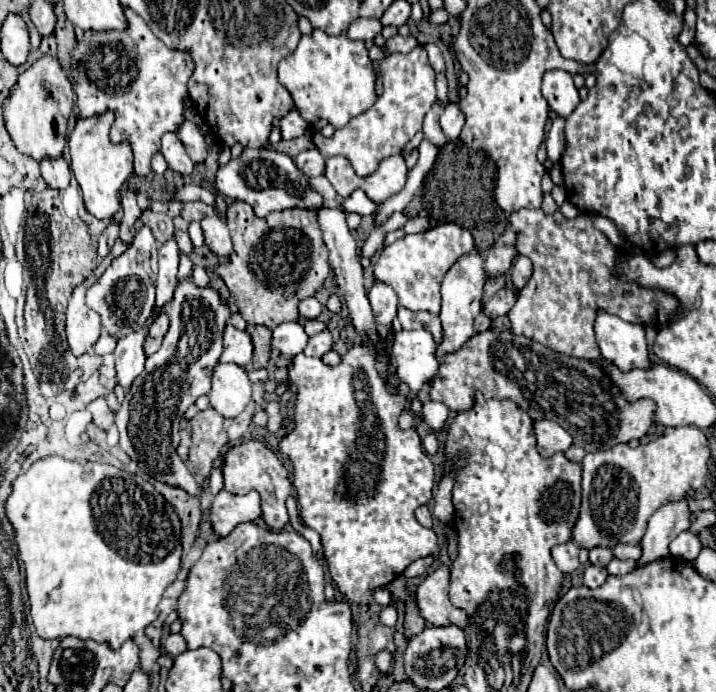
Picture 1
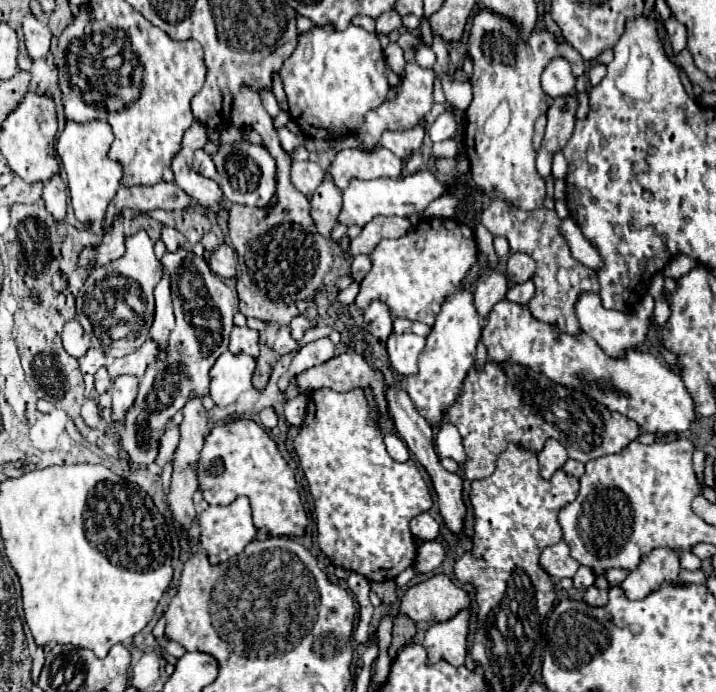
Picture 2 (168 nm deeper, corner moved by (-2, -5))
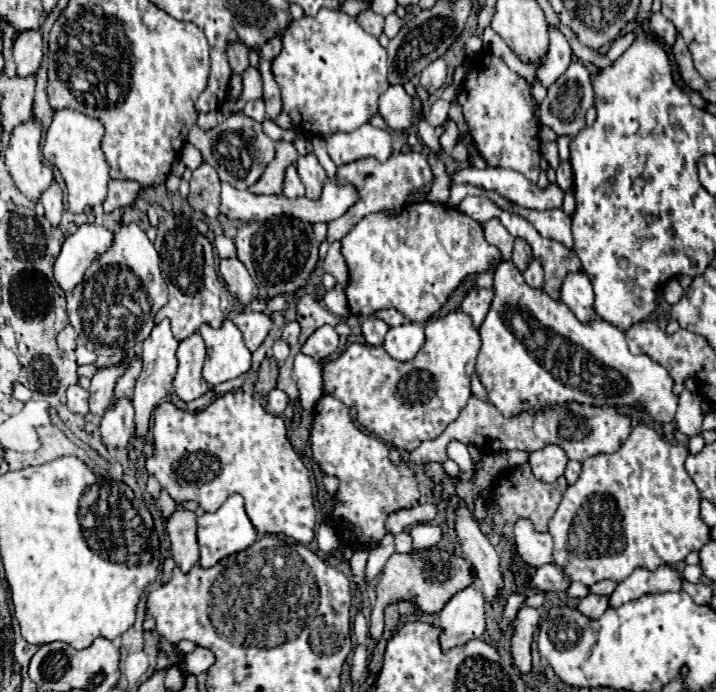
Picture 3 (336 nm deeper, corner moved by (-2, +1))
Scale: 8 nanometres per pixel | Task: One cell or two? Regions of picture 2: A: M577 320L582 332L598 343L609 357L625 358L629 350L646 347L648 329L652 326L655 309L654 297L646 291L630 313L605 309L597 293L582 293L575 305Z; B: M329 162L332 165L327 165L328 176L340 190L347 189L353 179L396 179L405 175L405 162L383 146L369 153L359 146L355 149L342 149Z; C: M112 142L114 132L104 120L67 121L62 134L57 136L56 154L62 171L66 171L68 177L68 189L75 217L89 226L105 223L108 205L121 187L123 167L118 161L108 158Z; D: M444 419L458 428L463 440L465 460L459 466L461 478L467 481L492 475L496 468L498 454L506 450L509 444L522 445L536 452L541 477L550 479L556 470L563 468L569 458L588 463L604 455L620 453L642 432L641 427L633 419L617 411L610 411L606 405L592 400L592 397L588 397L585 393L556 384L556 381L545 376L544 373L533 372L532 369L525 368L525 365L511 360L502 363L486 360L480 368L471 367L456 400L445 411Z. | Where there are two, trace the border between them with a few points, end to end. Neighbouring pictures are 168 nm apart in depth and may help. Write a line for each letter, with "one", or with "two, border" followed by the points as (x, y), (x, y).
A: one
B: one
C: one
D: two, border (537, 454), (543, 443), (552, 437), (563, 446), (569, 457)

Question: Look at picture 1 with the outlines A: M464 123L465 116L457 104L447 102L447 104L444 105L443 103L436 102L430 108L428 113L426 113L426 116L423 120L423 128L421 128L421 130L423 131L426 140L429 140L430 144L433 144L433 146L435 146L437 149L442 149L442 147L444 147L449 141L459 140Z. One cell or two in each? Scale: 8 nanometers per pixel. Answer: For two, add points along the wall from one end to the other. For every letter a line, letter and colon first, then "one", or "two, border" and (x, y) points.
A: two, border (445, 105), (439, 114), (438, 126), (448, 141)

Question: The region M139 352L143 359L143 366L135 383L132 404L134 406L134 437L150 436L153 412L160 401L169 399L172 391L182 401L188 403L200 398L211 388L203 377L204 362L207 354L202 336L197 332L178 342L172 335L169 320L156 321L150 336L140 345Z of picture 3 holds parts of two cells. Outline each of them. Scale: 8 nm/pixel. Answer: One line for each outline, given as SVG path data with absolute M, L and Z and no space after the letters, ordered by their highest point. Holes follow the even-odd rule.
M169 320L156 321L150 336L140 345L139 352L143 359L143 366L138 380L135 383L132 404L134 406L134 437L150 436L153 412L160 401L169 399L172 393L174 378L177 373L176 350L179 342L172 335Z
M197 332L182 339L178 344L176 350L178 367L172 391L185 403L200 398L211 388L203 377L206 354L204 339Z

